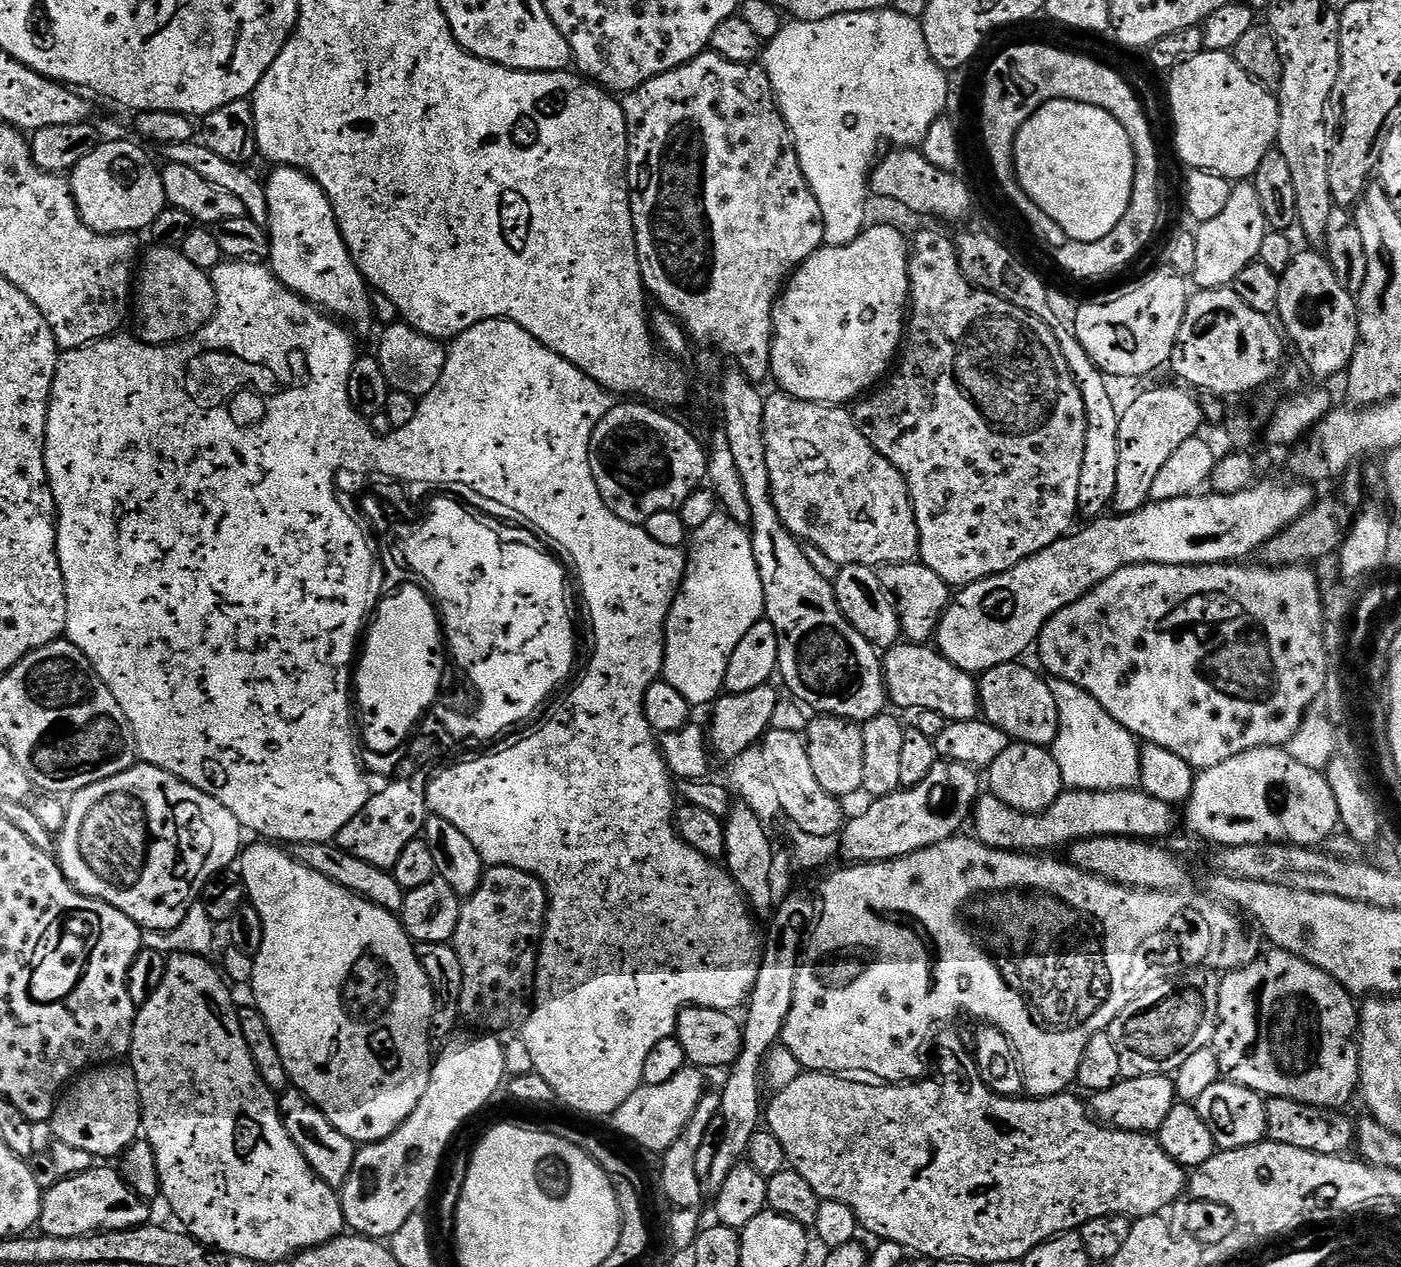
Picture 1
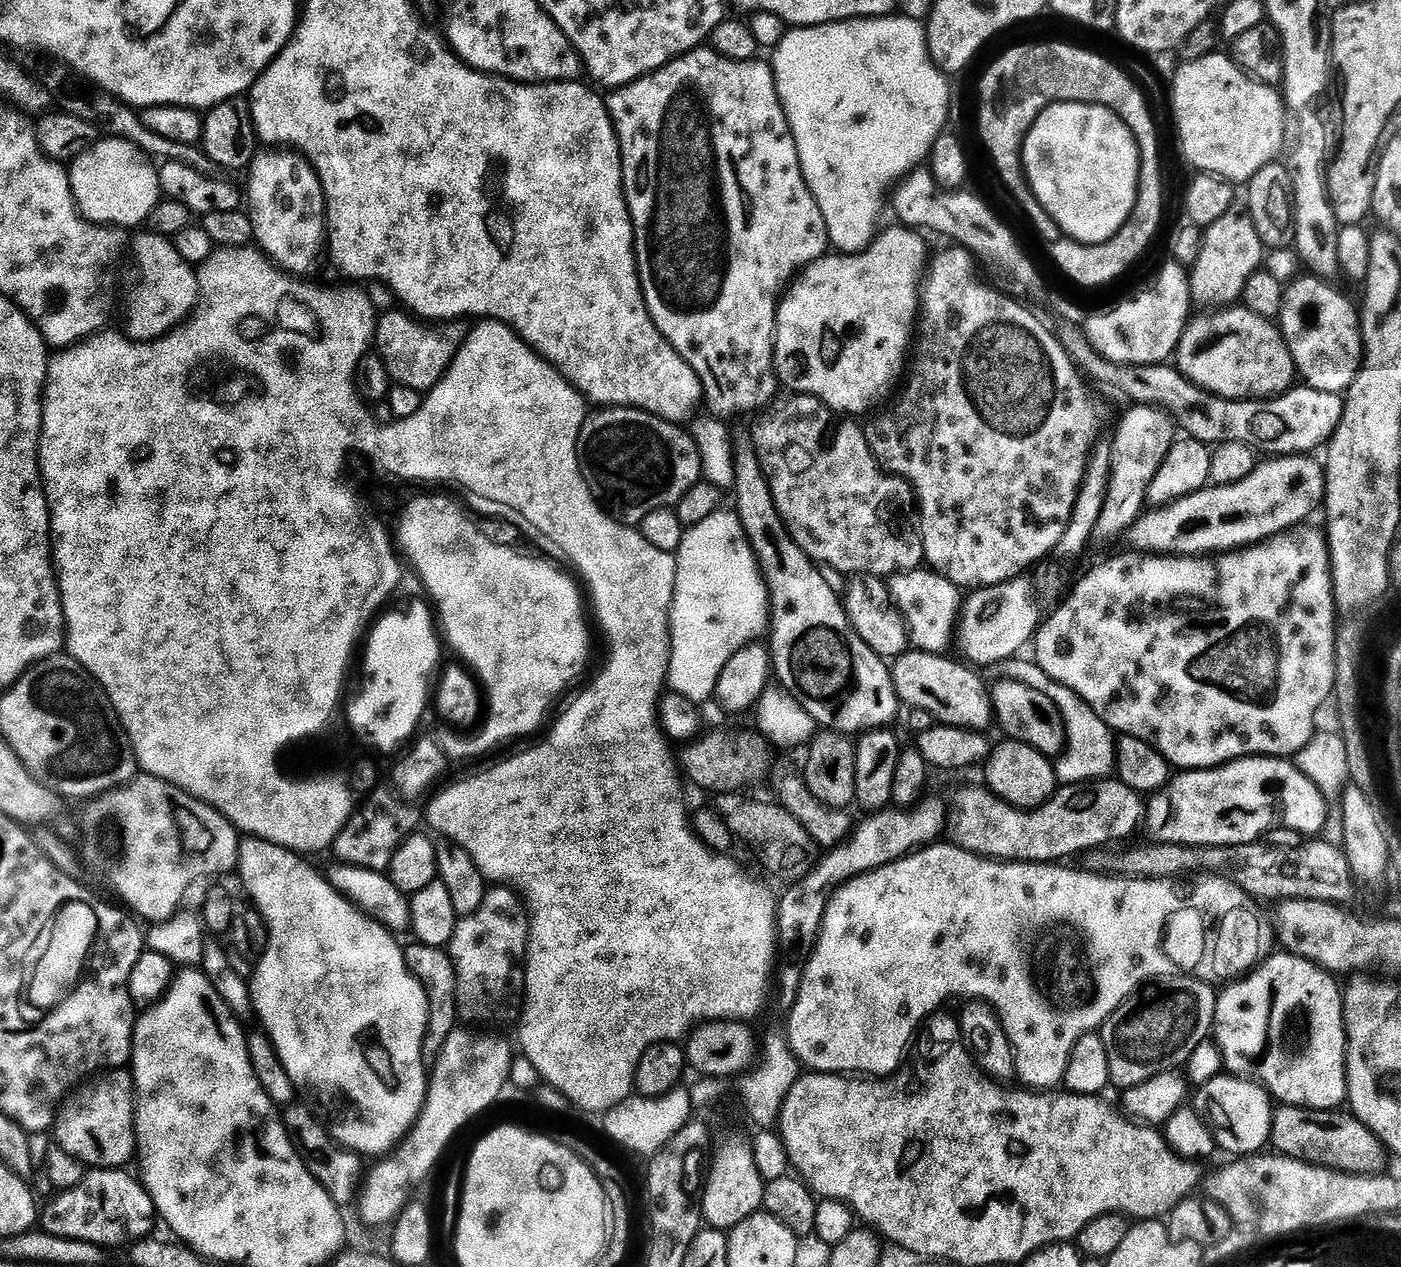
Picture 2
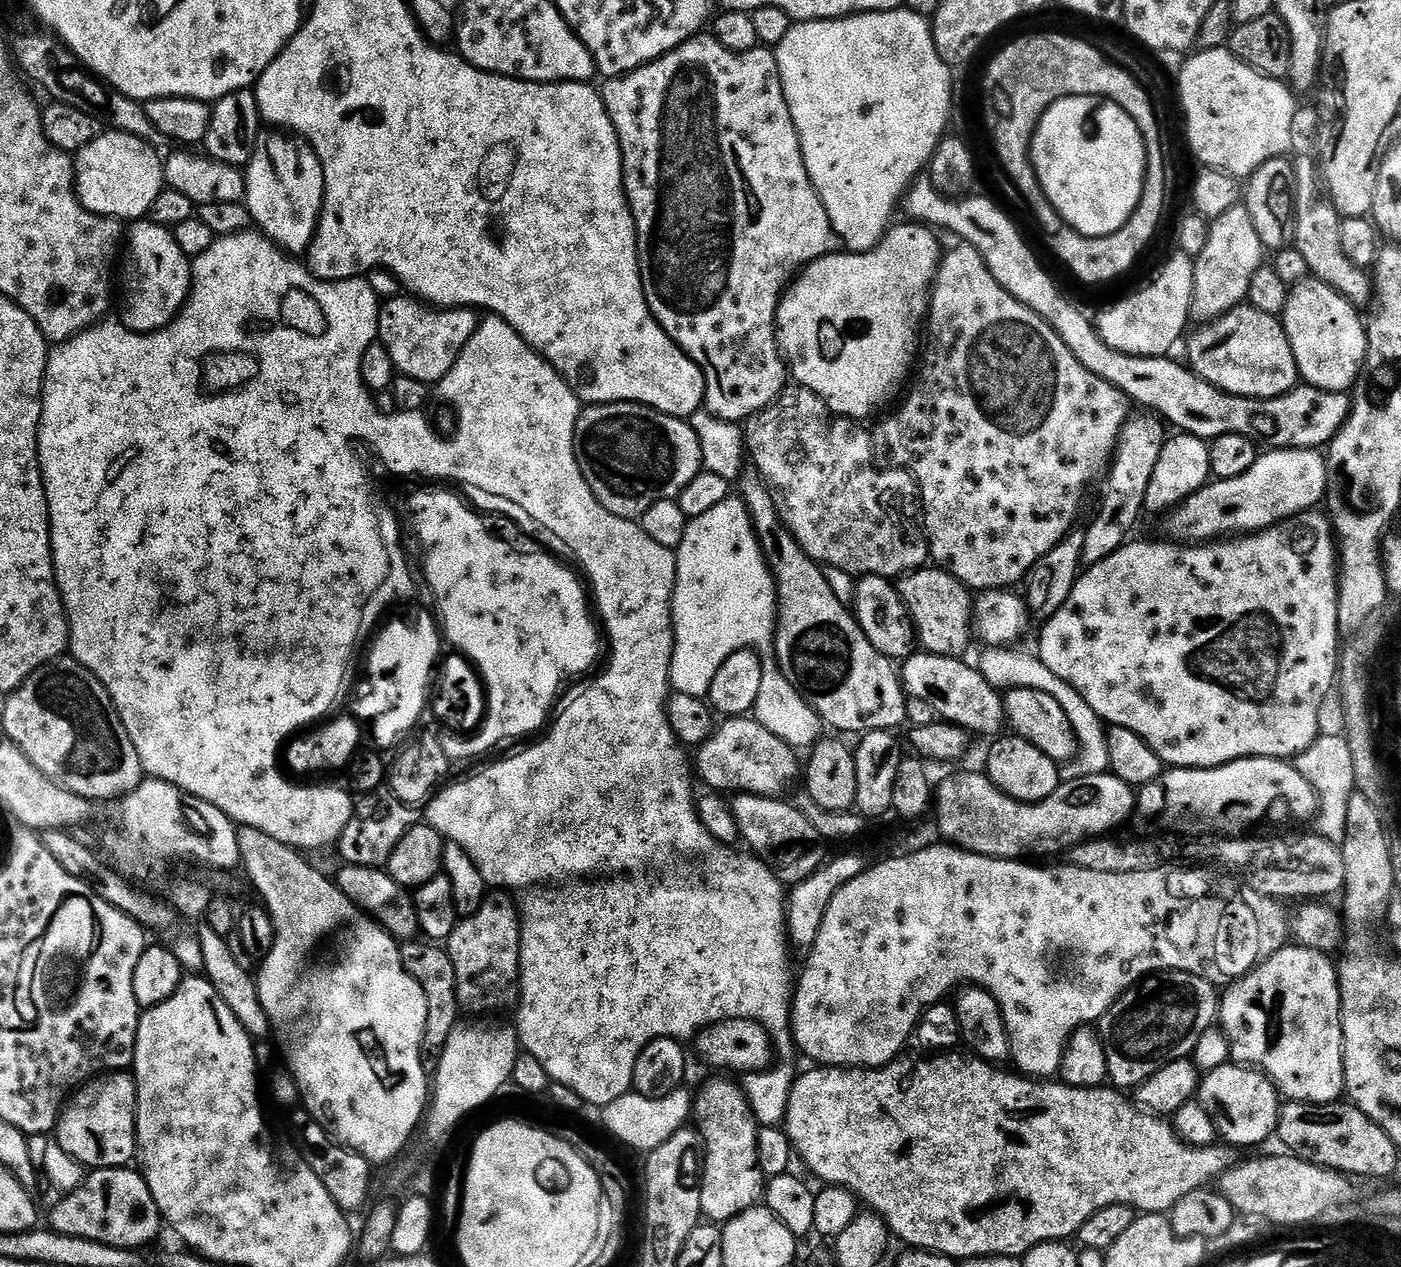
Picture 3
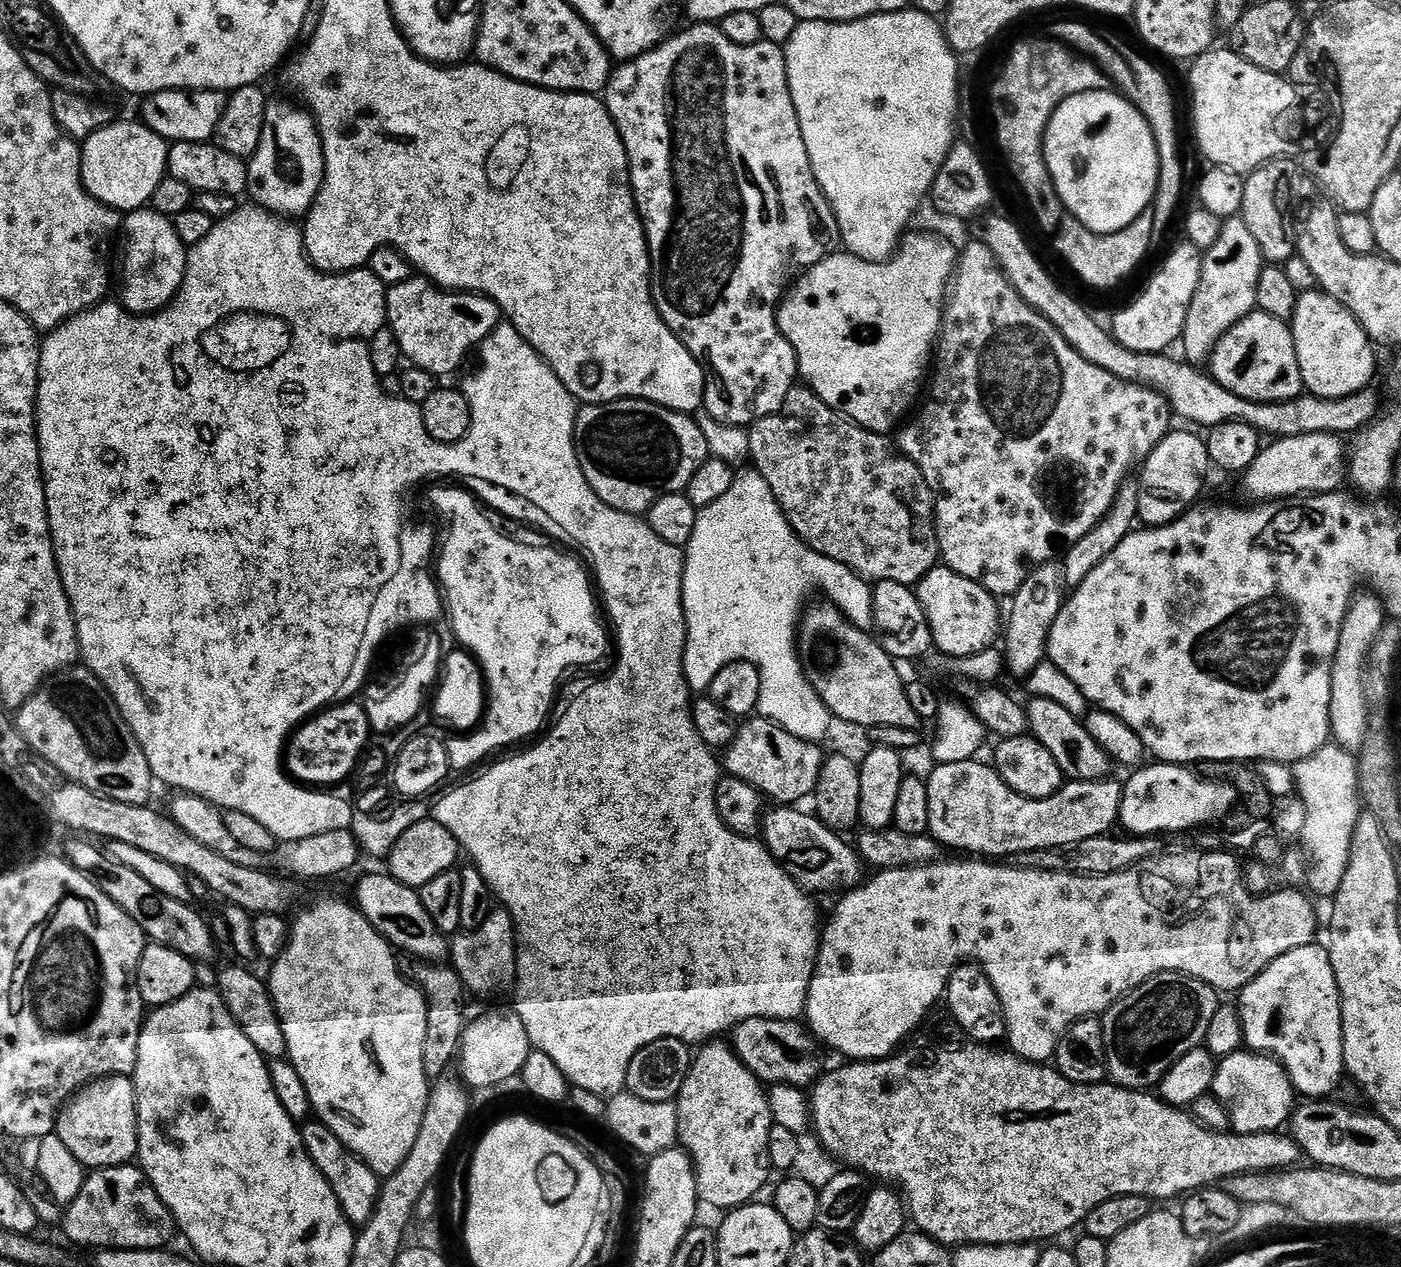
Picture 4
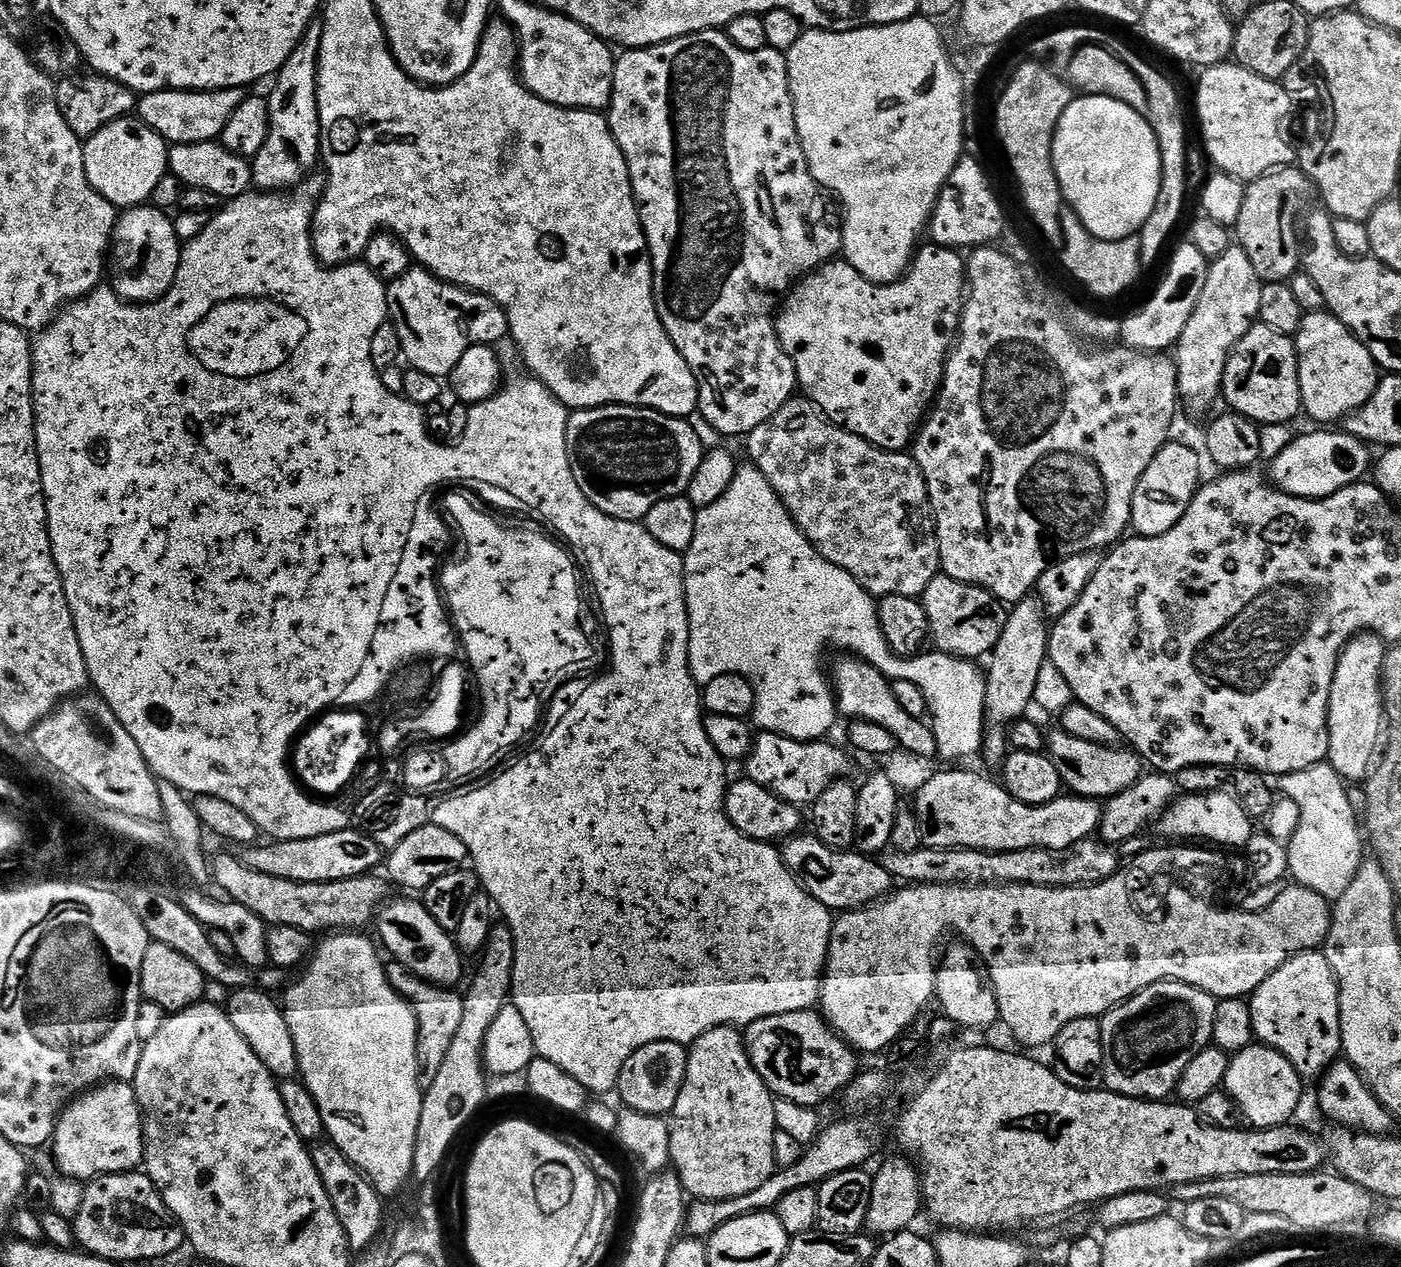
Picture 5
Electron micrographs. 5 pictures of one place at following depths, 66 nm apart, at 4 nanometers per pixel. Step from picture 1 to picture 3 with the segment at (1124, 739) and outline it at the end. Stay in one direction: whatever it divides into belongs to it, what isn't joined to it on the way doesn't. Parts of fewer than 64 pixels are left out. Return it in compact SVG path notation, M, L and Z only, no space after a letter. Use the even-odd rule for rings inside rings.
M988 648L984 650L976 667L992 688L999 692L1006 692L1014 688L1036 689L1039 692L1050 694L1054 698L1066 718L1070 719L1070 726L1076 735L1076 758L1074 761L1075 770L1081 776L1096 776L1099 772L1109 771L1108 762L1108 736L1106 724L1100 716L1091 710L1085 699L1078 694L1072 684L1057 677L1049 667L1047 667L1037 655L1026 654L1024 652L1014 652L1012 648Z

